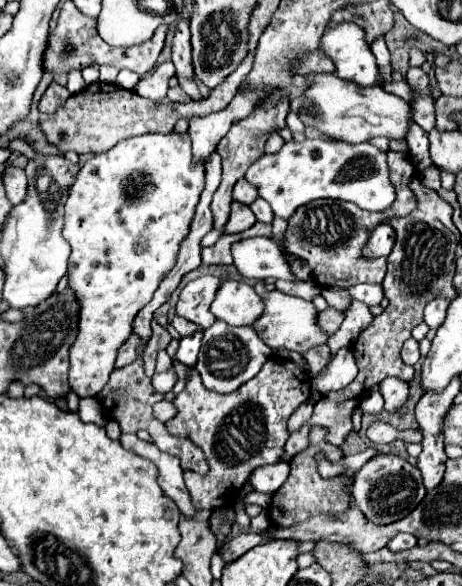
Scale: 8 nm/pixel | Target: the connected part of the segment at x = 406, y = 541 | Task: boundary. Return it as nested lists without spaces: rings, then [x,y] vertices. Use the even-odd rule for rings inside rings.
[[[398,534],[398,536],[394,536],[394,538],[386,544],[386,548],[388,548],[390,552],[402,552],[402,550],[408,550],[408,548],[412,548],[412,546],[416,546],[416,536],[412,536],[412,534]]]

